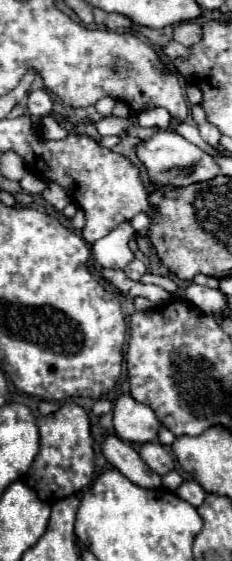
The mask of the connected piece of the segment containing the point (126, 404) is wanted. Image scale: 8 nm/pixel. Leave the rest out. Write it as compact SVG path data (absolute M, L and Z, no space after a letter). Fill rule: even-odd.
M121 395L117 399L113 411L113 425L115 433L129 443L155 441L161 429L161 423L155 413L147 405L133 401L131 395Z

